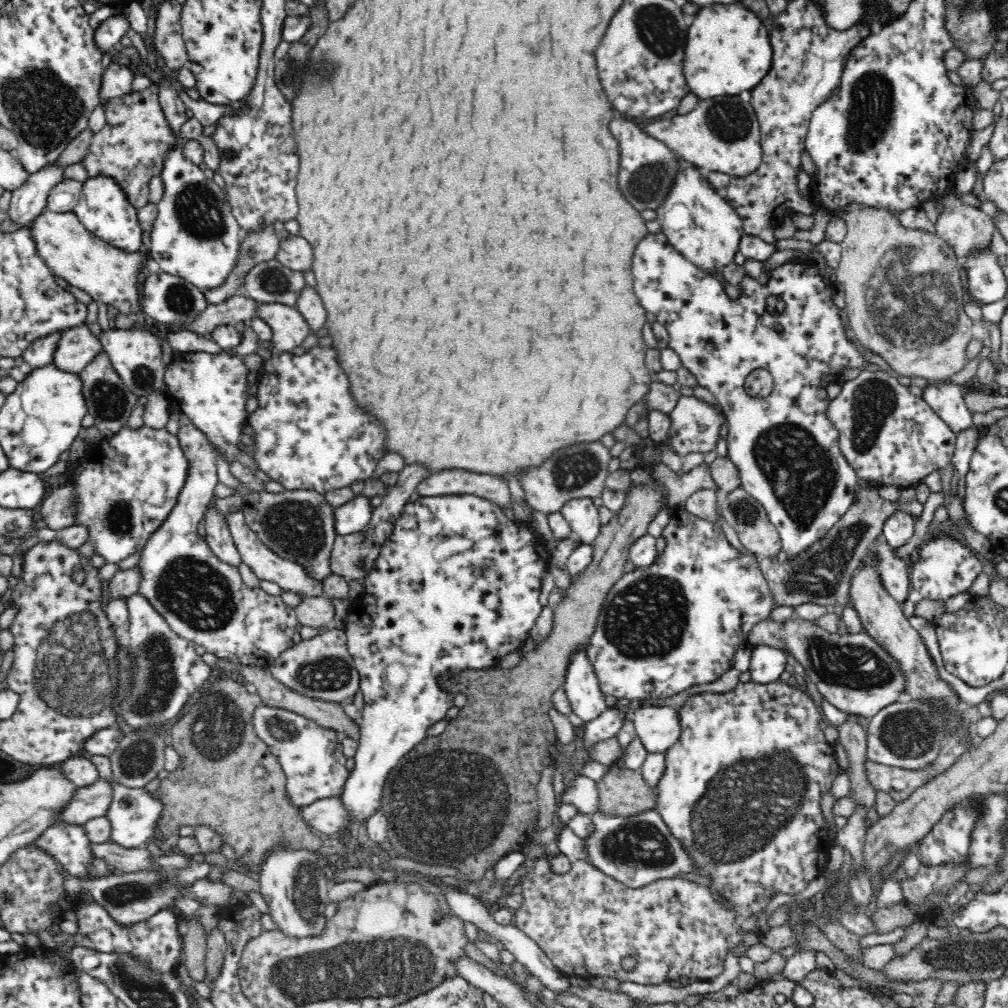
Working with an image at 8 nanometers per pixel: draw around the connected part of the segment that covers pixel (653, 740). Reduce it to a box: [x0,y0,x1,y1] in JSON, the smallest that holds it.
[633,706,681,754]

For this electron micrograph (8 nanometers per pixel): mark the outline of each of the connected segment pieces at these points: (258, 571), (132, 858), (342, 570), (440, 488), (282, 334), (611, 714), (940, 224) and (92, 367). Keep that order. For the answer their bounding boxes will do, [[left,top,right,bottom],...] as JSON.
[[224,511,323,597],[90,840,157,873],[330,533,381,579],[415,470,513,510],[254,301,311,353],[582,707,624,750],[935,193,994,258],[79,349,139,438]]

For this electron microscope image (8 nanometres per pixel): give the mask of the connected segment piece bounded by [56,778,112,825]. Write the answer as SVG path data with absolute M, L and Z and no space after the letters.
M100 778L94 784L76 790L72 802L60 812L56 823L83 825L88 820L105 816L111 802L112 788Z

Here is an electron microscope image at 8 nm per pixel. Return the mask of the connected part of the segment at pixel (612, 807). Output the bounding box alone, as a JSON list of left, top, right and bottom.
[596,766,656,817]

